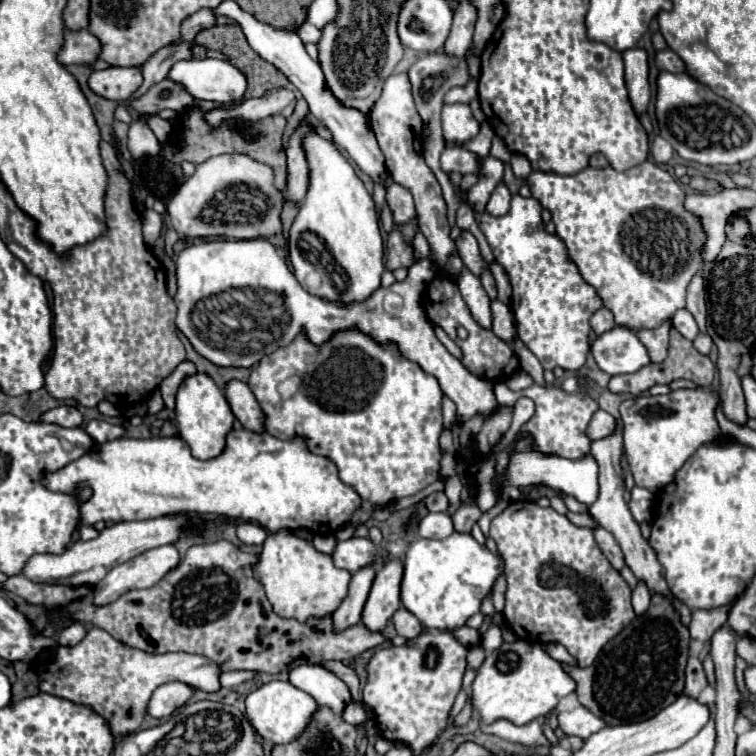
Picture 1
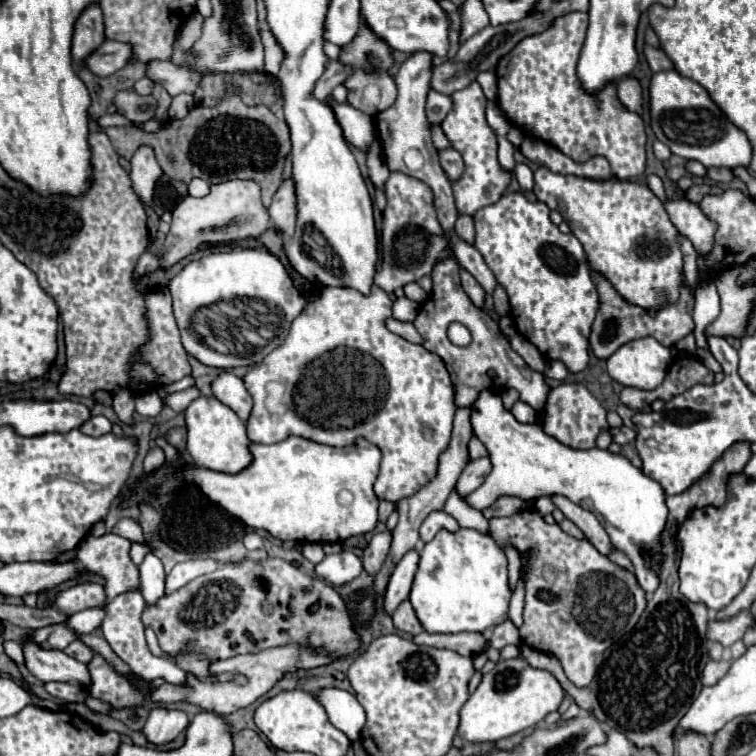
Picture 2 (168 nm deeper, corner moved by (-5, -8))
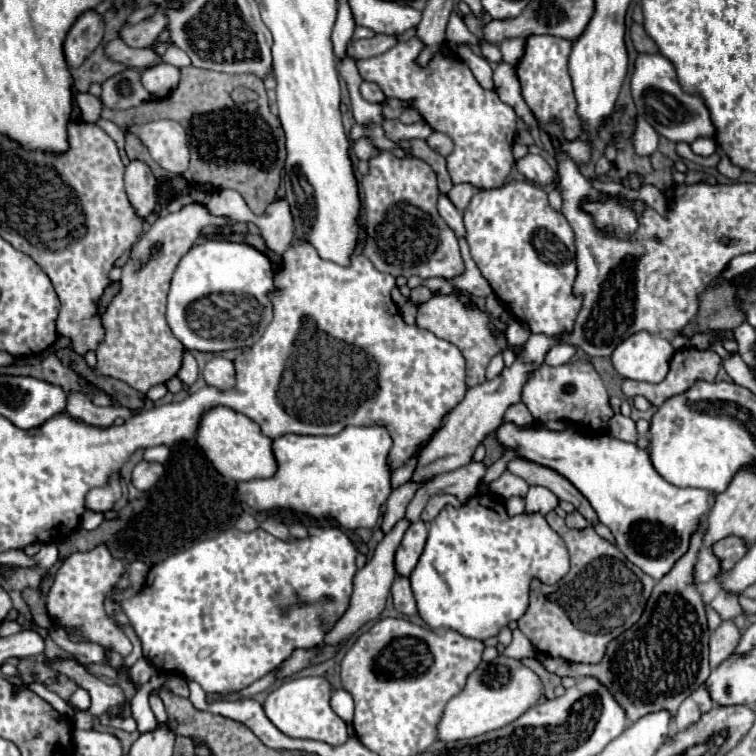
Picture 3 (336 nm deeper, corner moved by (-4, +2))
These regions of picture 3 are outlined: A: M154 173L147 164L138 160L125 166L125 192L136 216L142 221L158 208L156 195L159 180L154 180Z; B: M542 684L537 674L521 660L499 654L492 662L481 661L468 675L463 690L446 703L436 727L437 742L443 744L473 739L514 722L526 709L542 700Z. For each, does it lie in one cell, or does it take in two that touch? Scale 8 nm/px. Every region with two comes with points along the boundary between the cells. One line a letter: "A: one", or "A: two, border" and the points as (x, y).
A: one
B: one

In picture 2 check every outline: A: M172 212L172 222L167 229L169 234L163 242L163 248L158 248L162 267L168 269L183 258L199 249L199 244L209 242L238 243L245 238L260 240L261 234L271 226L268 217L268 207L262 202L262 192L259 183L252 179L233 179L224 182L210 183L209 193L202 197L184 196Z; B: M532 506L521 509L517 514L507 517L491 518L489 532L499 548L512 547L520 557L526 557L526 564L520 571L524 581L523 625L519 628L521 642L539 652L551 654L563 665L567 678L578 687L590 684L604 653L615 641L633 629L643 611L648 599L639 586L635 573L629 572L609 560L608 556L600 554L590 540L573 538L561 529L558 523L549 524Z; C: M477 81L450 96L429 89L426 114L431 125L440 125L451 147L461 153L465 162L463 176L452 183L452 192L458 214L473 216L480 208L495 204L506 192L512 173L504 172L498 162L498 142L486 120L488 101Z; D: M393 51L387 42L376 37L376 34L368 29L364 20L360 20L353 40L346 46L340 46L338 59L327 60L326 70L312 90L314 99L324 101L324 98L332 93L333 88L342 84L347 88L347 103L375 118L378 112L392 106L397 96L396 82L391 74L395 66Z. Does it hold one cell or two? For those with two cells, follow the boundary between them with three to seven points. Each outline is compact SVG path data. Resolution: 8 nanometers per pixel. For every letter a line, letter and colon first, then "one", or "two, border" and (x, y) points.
A: one
B: one
C: two, border (450, 96), (452, 105), (440, 124)
D: two, border (337, 60), (344, 62), (350, 70), (342, 84)

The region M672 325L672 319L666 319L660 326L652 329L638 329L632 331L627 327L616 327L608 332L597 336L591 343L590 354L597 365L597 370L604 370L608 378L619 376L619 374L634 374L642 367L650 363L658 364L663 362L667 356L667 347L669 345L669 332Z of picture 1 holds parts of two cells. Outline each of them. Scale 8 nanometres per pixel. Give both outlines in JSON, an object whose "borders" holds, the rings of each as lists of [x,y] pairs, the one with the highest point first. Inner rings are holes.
{"borders":[[[[666,319],[660,326],[652,329],[635,330],[636,336],[638,336],[642,344],[649,350],[651,363],[658,364],[666,359],[669,332],[672,327],[672,319]]],[[[621,326],[597,336],[591,343],[590,354],[597,370],[604,370],[608,378],[637,373],[651,363],[649,350],[635,331]]]]}

